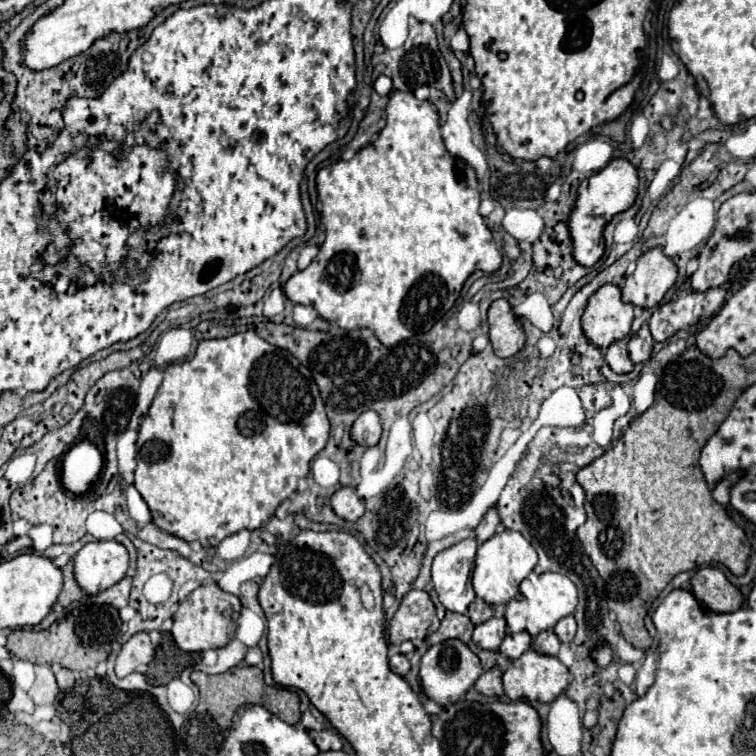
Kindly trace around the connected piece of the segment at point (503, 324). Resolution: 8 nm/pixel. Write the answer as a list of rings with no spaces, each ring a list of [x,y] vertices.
[[[503,298],[495,300],[489,306],[487,322],[489,322],[489,338],[497,356],[509,358],[523,348],[525,334],[507,300]]]

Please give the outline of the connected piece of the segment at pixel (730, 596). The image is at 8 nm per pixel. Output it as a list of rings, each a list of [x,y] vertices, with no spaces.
[[[701,568],[693,580],[693,594],[705,606],[713,612],[735,612],[743,604],[743,594],[737,586],[733,586],[727,576],[719,568]]]

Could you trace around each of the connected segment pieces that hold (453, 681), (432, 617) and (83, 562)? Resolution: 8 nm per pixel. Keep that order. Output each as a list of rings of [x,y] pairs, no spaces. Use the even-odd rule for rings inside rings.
[[[445,640],[443,644],[435,644],[425,652],[425,656],[421,658],[419,676],[427,698],[431,698],[439,706],[445,706],[445,704],[459,702],[459,698],[475,684],[481,672],[483,672],[481,662],[467,644],[463,644],[461,640]]]
[[[411,590],[401,600],[401,606],[389,624],[389,640],[399,646],[405,640],[425,638],[437,628],[439,618],[429,594],[423,590]]]
[[[115,540],[89,542],[75,556],[75,578],[87,594],[97,594],[111,588],[125,576],[127,568],[127,548]]]

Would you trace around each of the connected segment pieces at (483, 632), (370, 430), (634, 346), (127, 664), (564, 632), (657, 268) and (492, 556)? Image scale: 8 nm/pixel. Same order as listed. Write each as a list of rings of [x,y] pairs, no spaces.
[[[495,616],[483,624],[477,624],[473,632],[473,642],[485,650],[497,650],[503,638],[505,638],[505,620]]]
[[[373,410],[361,412],[355,418],[355,424],[351,426],[351,440],[355,440],[355,444],[363,444],[363,446],[375,446],[381,438],[381,420],[379,414]]]
[[[643,324],[639,328],[637,334],[631,336],[629,340],[629,356],[631,360],[637,364],[637,362],[647,362],[651,358],[651,350],[653,350],[653,338],[651,338],[651,332],[649,332],[649,326]]]
[[[137,632],[123,644],[121,654],[117,656],[115,662],[115,672],[119,678],[125,678],[131,672],[135,672],[139,666],[149,664],[153,658],[155,658],[155,646],[151,644],[149,634]]]
[[[567,616],[567,618],[559,620],[553,630],[555,630],[555,634],[559,636],[561,642],[567,642],[567,644],[569,644],[569,642],[573,640],[573,636],[575,636],[575,630],[577,630],[575,618],[573,618],[573,616]]]
[[[651,248],[637,260],[635,272],[627,276],[623,300],[639,308],[653,308],[675,284],[675,278],[677,266],[673,260],[667,258],[661,248]]]
[[[503,530],[501,534],[495,534],[491,540],[483,542],[477,550],[473,578],[471,578],[475,594],[491,606],[507,604],[515,598],[519,600],[521,598],[519,584],[521,584],[521,580],[527,578],[527,574],[535,568],[535,564],[537,564],[535,548],[519,532]]]

